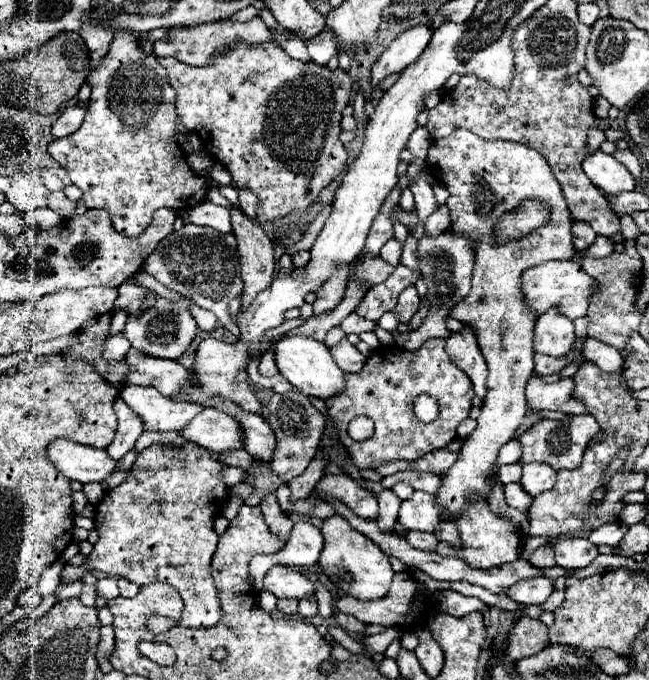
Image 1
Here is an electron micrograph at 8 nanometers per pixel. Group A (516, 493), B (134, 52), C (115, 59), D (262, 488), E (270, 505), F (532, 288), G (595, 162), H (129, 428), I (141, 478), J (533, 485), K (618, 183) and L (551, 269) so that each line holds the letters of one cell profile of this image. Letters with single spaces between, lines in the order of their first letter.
A
B C
D
E
F L
G K
H
I
J

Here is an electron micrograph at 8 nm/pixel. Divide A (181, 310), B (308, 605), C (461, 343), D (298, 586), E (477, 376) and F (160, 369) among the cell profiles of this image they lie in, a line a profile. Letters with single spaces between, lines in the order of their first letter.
A
B
C E
D
F

